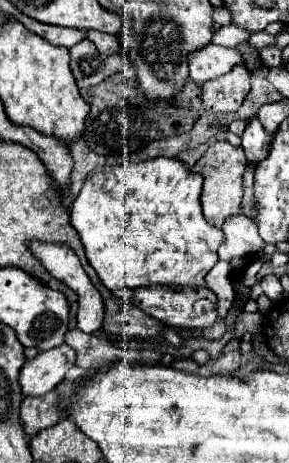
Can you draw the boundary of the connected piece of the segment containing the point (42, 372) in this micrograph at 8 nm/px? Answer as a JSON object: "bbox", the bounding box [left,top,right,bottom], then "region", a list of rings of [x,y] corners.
{"bbox":[19,344,75,396],"region":[[[61,344],[49,352],[39,352],[21,368],[19,386],[23,396],[43,396],[65,380],[67,370],[75,364],[75,350]]]}

